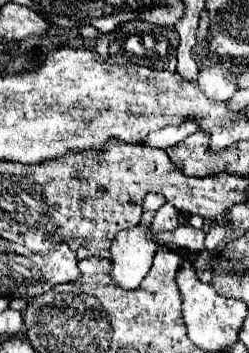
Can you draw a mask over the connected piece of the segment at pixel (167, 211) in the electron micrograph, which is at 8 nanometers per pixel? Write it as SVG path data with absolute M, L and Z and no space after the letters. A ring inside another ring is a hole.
M164 204L158 214L154 216L154 222L152 222L152 230L158 230L158 232L164 232L164 230L174 230L178 226L178 210L172 206L172 204Z

